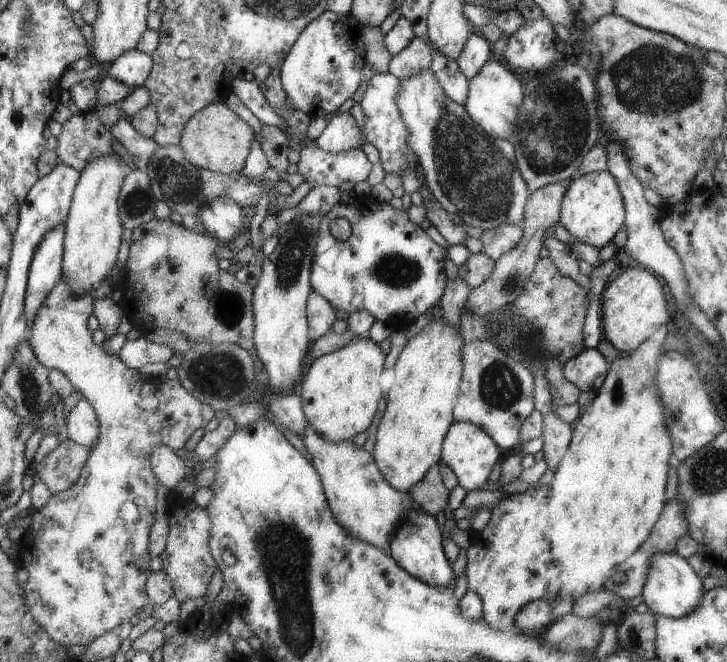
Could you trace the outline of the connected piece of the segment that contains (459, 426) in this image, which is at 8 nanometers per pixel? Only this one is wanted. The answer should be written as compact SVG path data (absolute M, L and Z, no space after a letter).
M453 421L444 437L440 460L451 468L460 487L470 491L480 488L487 482L486 478L491 472L491 467L499 460L499 450L492 437L483 428L467 421Z

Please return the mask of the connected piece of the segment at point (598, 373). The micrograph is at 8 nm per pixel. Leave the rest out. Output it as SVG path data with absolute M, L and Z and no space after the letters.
M596 347L583 348L576 357L565 361L560 369L562 375L580 391L596 393L606 377L608 363Z

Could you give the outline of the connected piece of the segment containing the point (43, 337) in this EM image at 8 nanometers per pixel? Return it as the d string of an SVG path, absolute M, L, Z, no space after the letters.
M61 277L60 282L53 286L48 296L44 298L43 304L41 304L39 312L35 316L35 321L30 324L31 332L28 345L31 347L35 358L45 368L57 369L62 372L69 379L72 387L76 388L93 407L98 422L98 439L92 446L88 461L85 462L77 480L68 489L52 494L45 506L37 509L33 514L31 525L25 529L25 535L21 537L17 544L17 560L19 565L25 567L28 572L27 580L22 584L25 589L25 598L28 598L28 609L32 610L33 618L48 634L48 637L55 642L60 642L63 646L75 644L87 646L103 633L113 631L120 623L127 622L147 602L148 594L141 594L141 590L146 585L145 580L148 580L150 576L149 566L147 566L147 562L149 562L149 534L154 524L153 520L156 520L156 516L153 516L155 514L153 508L155 508L155 486L157 484L155 484L155 475L152 473L152 466L149 462L153 448L157 445L165 445L172 450L182 448L194 430L204 427L214 417L214 412L206 404L196 401L193 395L181 386L181 381L178 378L172 381L164 379L157 387L154 382L149 382L149 378L145 378L145 374L130 369L120 358L103 352L99 345L95 346L91 342L91 332L85 326L85 320L91 316L91 298L79 296L79 300L77 300L77 296L71 294L71 291L73 290L71 290L68 280Z

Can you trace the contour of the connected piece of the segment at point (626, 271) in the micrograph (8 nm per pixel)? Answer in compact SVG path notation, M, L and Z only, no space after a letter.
M623 264L603 289L600 298L603 334L615 350L631 353L667 320L663 290L653 275L645 267L633 268Z

